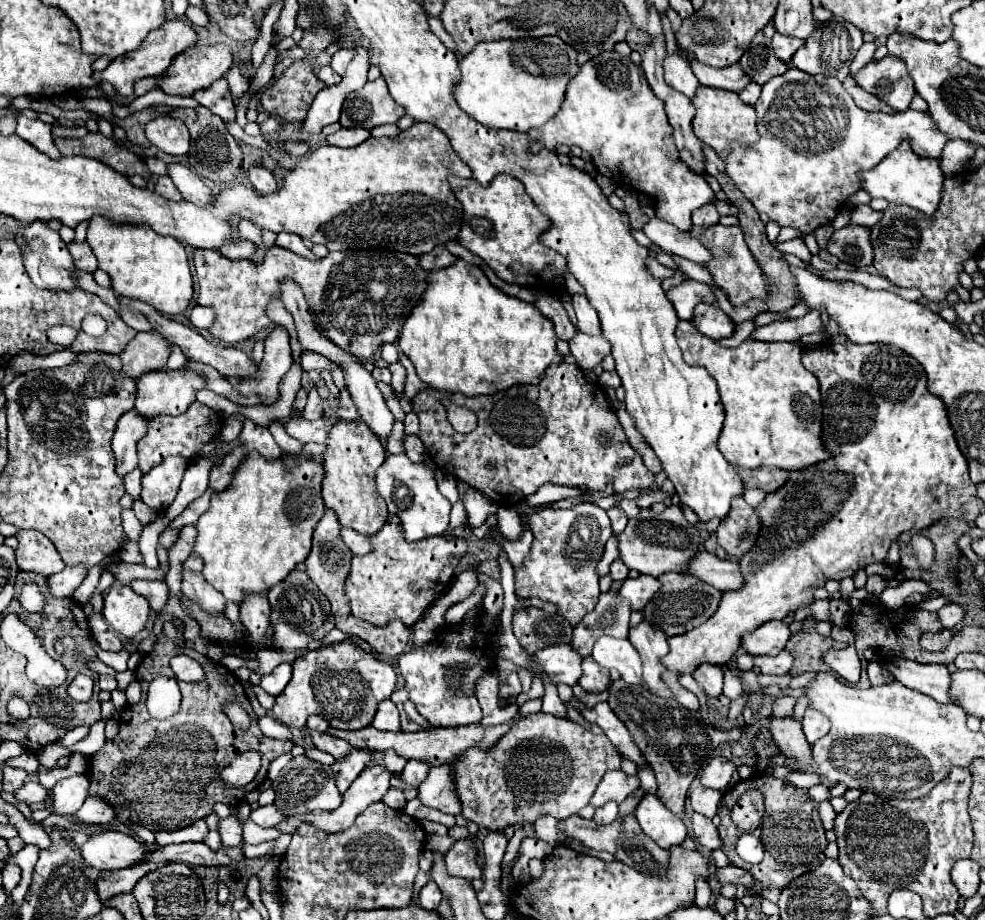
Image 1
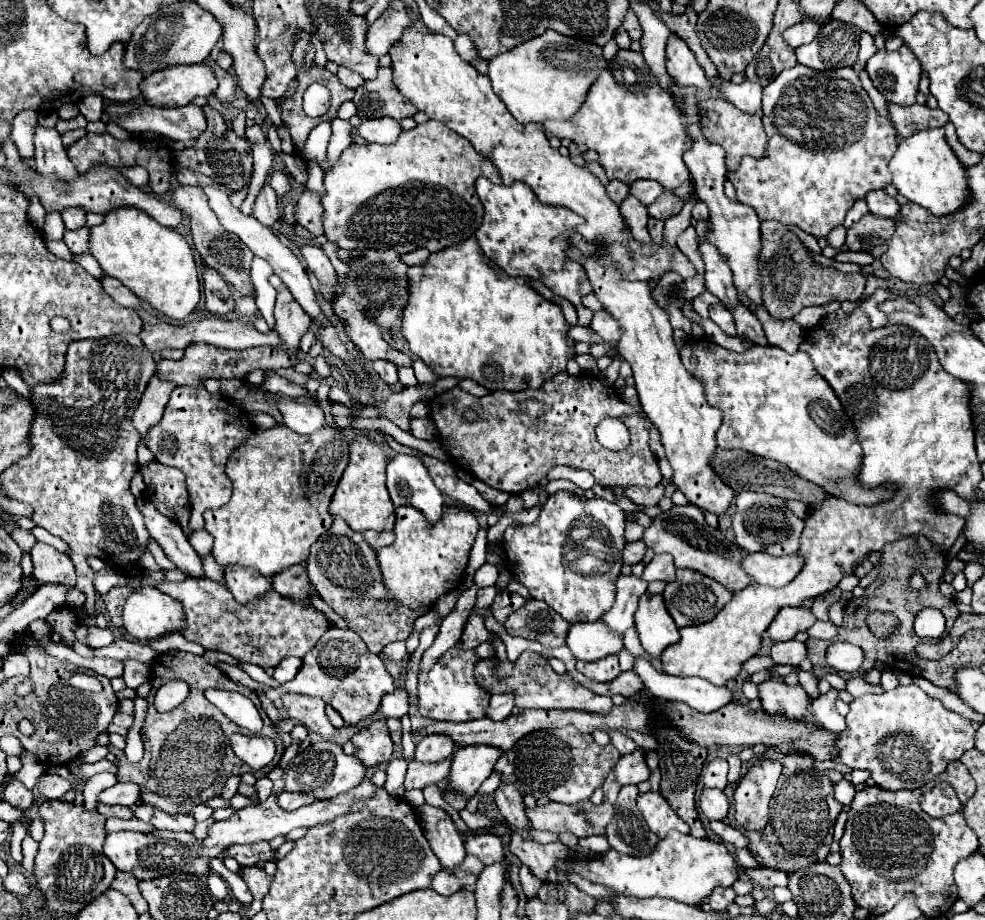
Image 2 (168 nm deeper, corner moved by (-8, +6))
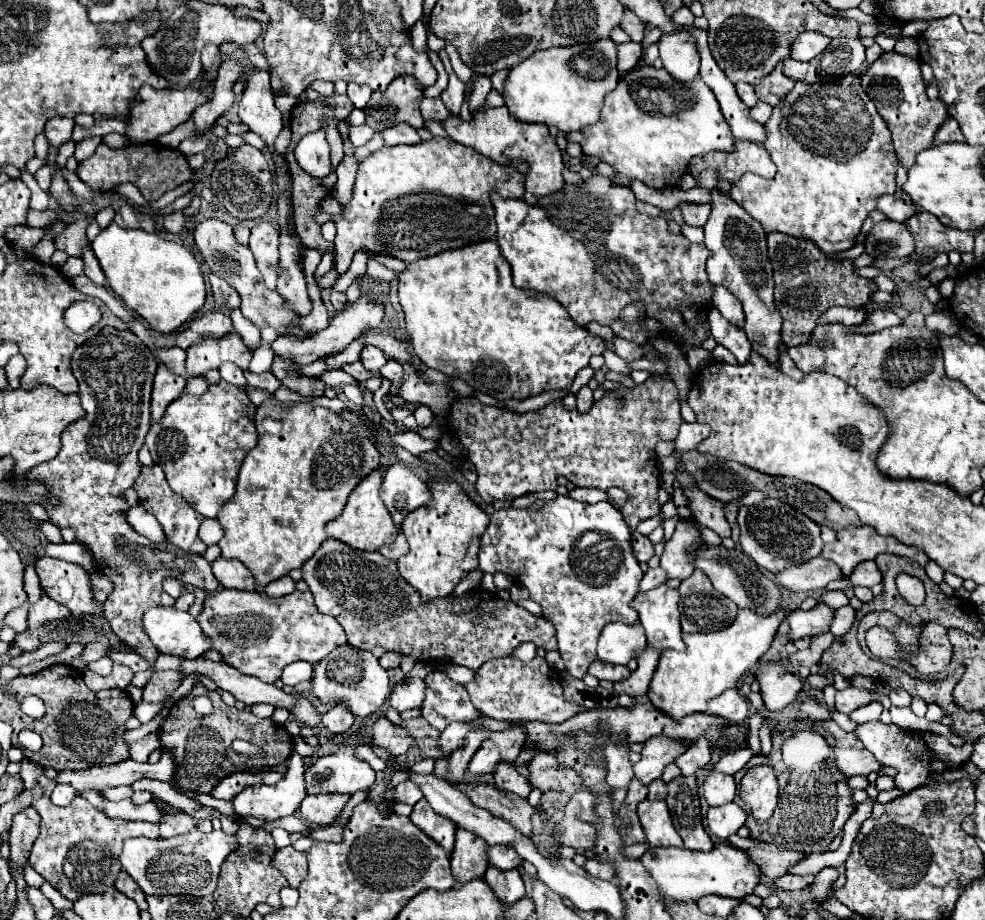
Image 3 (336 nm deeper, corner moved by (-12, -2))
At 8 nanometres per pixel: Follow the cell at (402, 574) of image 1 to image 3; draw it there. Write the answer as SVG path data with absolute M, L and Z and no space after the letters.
M428 480L428 486L438 492L432 504L410 512L400 530L408 538L410 552L398 564L400 576L420 594L422 602L436 596L450 596L456 584L478 566L480 536L488 528L488 516L462 492L452 480Z

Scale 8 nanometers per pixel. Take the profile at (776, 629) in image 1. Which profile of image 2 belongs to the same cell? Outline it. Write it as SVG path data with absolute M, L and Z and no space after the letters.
M794 606L794 608L782 608L774 622L768 628L768 636L774 642L786 642L796 636L796 632L808 630L816 622L814 614L810 608L804 606Z

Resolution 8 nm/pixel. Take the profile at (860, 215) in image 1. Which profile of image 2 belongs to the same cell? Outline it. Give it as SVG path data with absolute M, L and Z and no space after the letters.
M874 190L866 196L866 202L868 202L868 208L870 208L870 214L874 216L884 216L884 218L894 218L900 210L900 204L888 196L884 190Z

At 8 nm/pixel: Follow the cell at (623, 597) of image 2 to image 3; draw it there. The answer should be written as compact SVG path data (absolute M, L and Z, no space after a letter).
M648 568L648 572L644 574L642 582L640 582L640 592L648 592L660 584L666 582L666 572L662 572L662 568Z

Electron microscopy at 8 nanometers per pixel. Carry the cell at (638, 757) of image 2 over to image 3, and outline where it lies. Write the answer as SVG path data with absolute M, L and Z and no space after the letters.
M648 740L644 744L640 760L632 766L634 776L640 780L640 784L648 786L652 780L662 776L662 770L684 752L682 744L674 744L674 740Z

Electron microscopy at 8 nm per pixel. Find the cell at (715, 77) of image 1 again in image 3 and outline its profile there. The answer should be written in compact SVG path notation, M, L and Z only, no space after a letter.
M746 82L736 84L736 90L738 90L740 100L742 100L748 108L750 108L750 106L754 106L754 104L758 102L758 98L756 98L756 94L754 94L754 86L752 86L752 84L746 84Z

